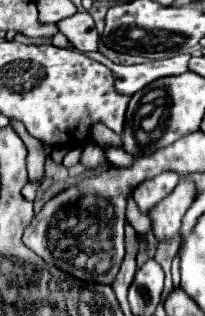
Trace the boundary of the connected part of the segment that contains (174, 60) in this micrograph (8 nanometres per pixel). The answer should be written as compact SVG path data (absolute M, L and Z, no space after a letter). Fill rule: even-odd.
M81 52L90 58L101 58L105 64L109 64L109 68L115 74L115 88L119 94L127 94L133 96L135 92L139 92L141 88L145 88L147 84L165 78L165 76L177 76L187 72L187 62L189 62L189 54L177 54L165 60L147 60L143 64L133 64L133 66L117 66L113 62L109 62L107 58L103 58L99 52Z

